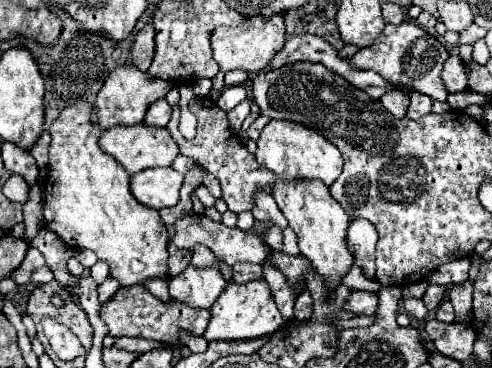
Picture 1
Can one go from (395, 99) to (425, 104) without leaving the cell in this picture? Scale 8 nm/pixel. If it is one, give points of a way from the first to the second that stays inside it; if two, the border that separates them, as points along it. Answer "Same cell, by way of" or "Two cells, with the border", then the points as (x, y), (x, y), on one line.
Two cells, with the border (406, 117), (406, 111), (409, 107), (410, 102), (408, 93)

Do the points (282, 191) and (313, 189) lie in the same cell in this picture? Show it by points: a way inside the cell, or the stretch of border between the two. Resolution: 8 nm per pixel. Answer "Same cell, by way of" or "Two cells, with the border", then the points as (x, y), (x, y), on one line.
Same cell, by way of (290, 189), (296, 194)

